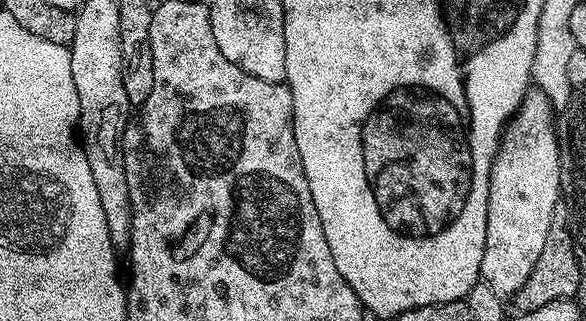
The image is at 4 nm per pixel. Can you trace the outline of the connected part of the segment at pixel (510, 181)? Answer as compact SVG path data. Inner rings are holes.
M537 87L531 88L523 97L522 102L518 105L518 110L514 112L513 117L506 122L505 129L502 130L502 136L498 142L498 153L494 161L490 164L490 186L488 187L488 223L486 224L486 250L482 260L481 280L485 281L496 295L503 299L513 298L514 292L520 288L532 275L532 267L536 267L536 259L540 259L540 251L544 251L544 239L548 239L548 227L554 218L554 209L560 204L560 190L562 187L562 160L558 158L558 139L559 134L556 132L556 113L550 107L550 100Z

